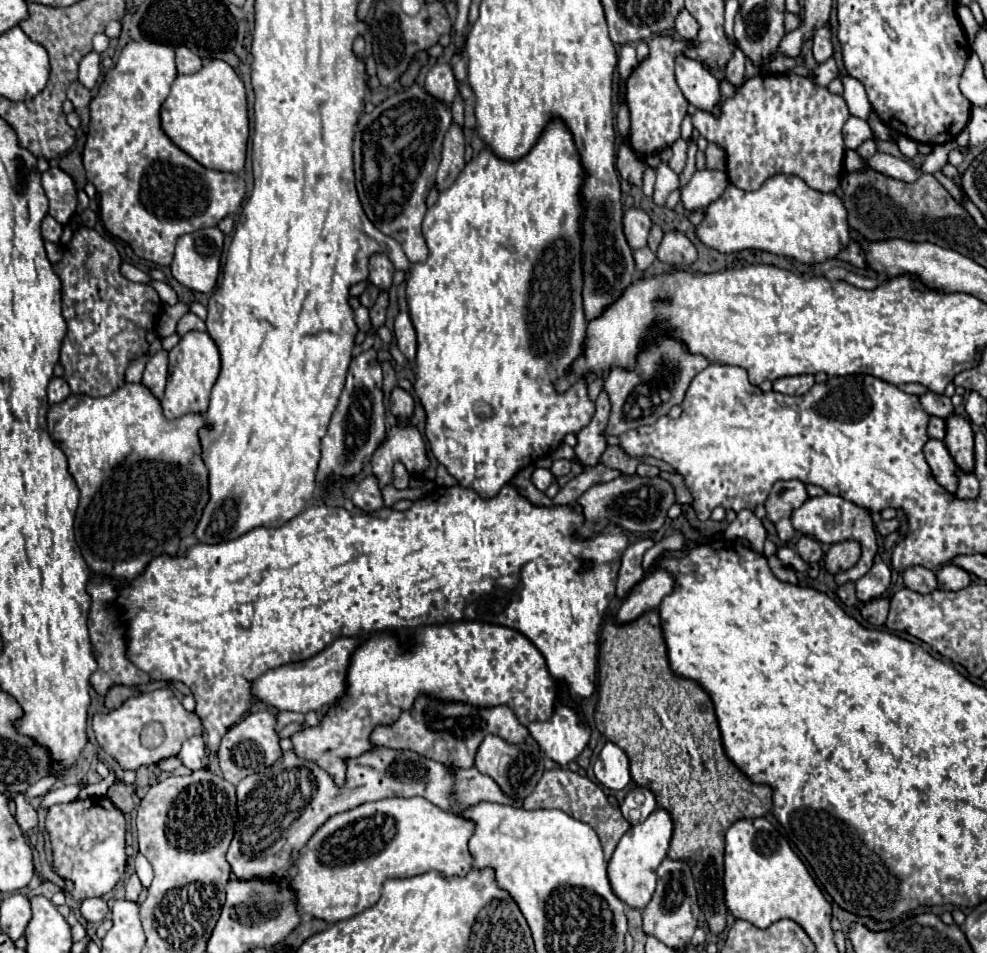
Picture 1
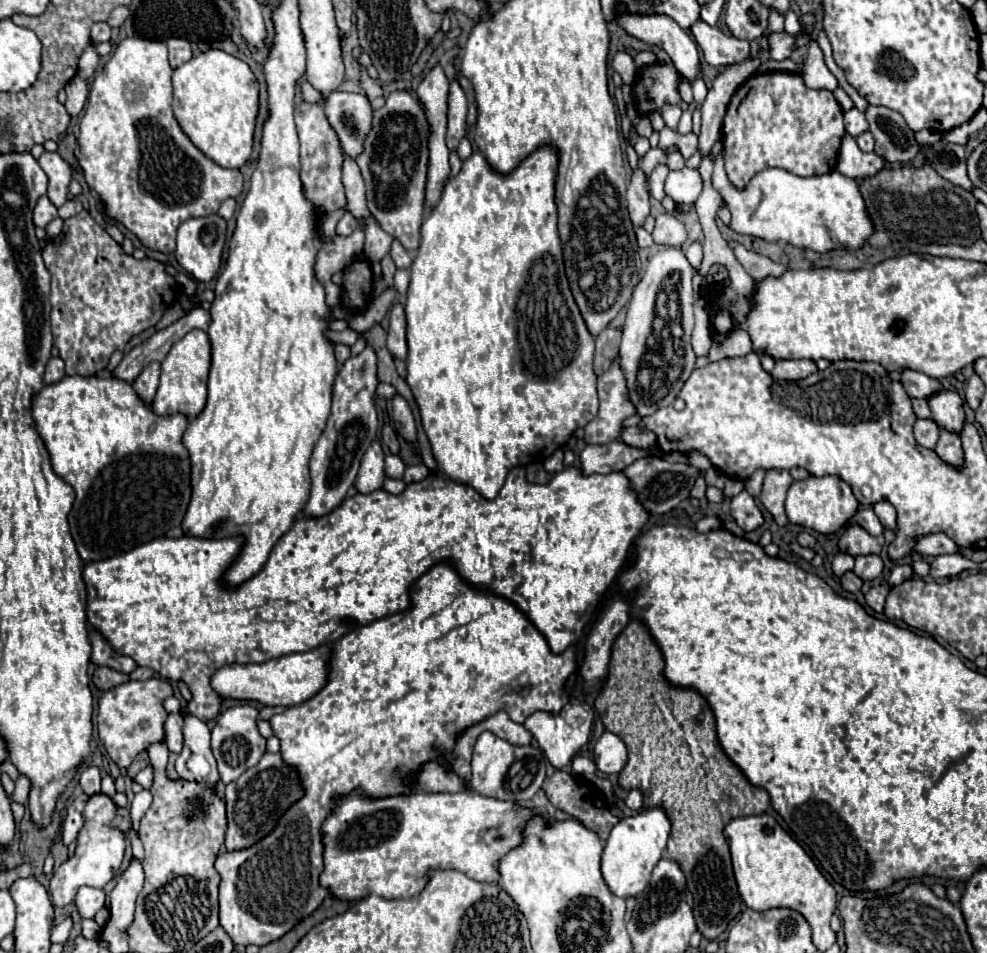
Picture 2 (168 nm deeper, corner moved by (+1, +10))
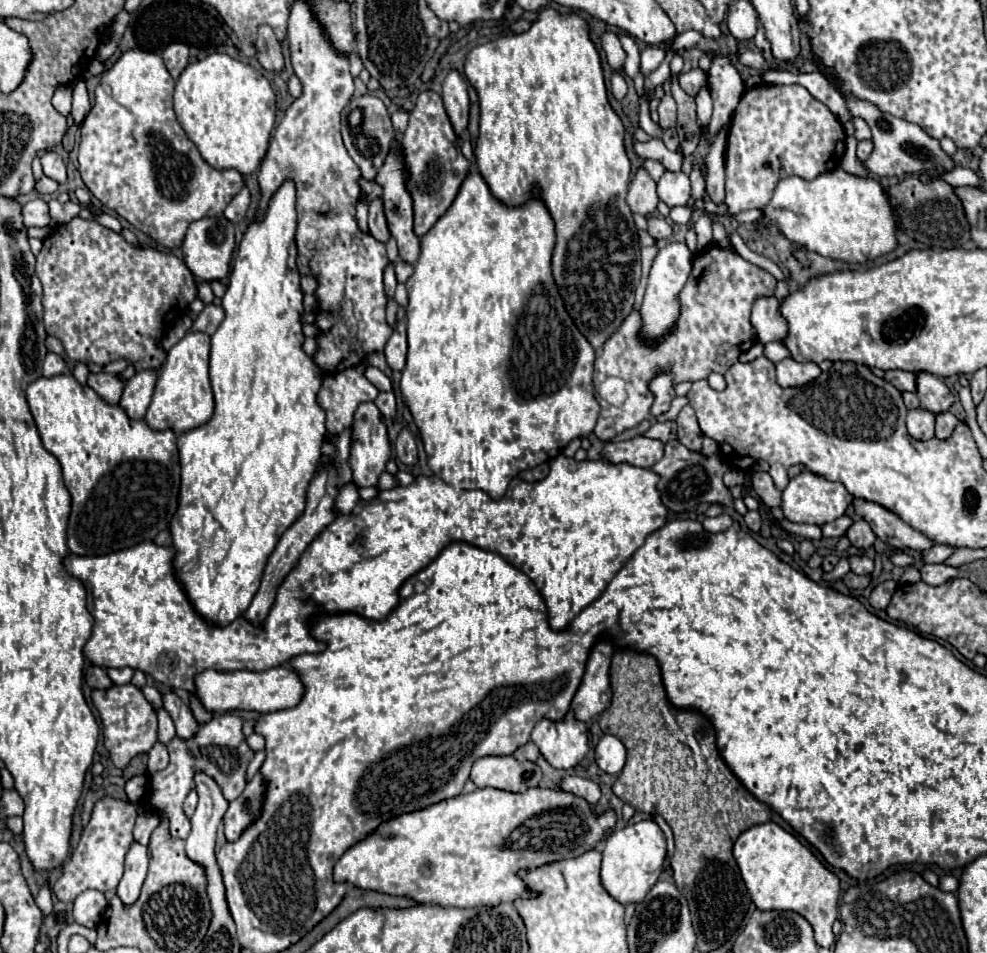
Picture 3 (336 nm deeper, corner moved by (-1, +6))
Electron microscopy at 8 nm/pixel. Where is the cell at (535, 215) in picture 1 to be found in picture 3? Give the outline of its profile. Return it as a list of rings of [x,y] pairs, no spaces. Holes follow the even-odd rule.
[[[471,168],[457,192],[457,198],[449,206],[449,210],[421,238],[421,256],[417,260],[417,270],[405,282],[407,292],[409,292],[409,306],[406,307],[409,352],[407,352],[407,366],[401,376],[401,392],[421,432],[429,468],[441,480],[449,482],[451,486],[457,486],[463,490],[483,490],[493,500],[499,500],[507,492],[509,482],[521,470],[535,468],[543,462],[549,462],[555,456],[559,456],[571,440],[589,436],[599,418],[599,402],[593,392],[595,350],[589,344],[589,340],[579,332],[579,328],[567,314],[565,304],[559,296],[559,290],[557,290],[557,284],[551,272],[553,248],[555,248],[555,222],[537,190],[533,190],[533,196],[525,204],[507,206],[491,194],[481,174],[475,168]]]

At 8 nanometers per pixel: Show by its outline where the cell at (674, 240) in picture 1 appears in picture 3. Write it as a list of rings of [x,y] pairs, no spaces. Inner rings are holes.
[[[651,216],[651,218],[647,218],[647,222],[649,222],[647,232],[649,232],[655,240],[671,240],[671,238],[673,238],[673,228],[665,222],[665,218],[655,218],[655,216]]]

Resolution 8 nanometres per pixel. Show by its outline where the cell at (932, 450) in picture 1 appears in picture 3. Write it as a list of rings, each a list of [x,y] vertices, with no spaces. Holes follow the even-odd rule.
[[[917,408],[907,414],[907,430],[915,440],[931,440],[935,438],[935,414]]]

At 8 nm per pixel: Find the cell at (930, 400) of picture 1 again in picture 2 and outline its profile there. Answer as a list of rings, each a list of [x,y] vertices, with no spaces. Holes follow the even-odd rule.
[[[903,370],[901,384],[911,398],[929,398],[933,392],[941,390],[941,384],[935,378],[915,370]]]

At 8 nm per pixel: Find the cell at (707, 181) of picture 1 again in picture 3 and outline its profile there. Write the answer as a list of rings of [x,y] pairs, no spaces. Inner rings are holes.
[[[665,172],[657,184],[657,196],[669,208],[685,206],[691,198],[691,182],[685,172]]]

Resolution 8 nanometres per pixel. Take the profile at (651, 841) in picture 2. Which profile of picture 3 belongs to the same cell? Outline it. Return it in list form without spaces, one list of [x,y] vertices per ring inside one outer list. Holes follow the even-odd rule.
[[[641,820],[637,824],[627,824],[625,828],[615,830],[607,838],[603,850],[603,864],[601,864],[603,888],[621,904],[641,902],[661,876],[665,854],[667,852],[663,830],[653,820]]]

